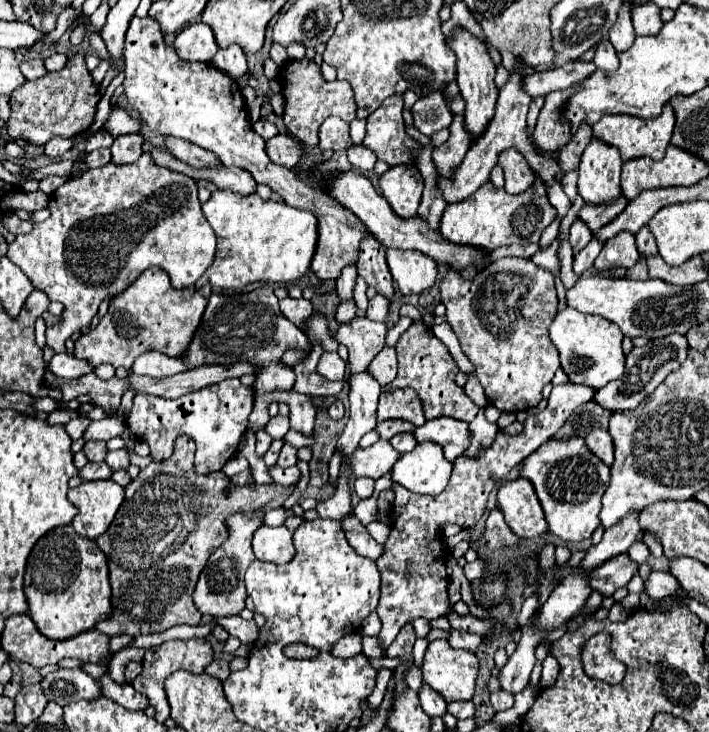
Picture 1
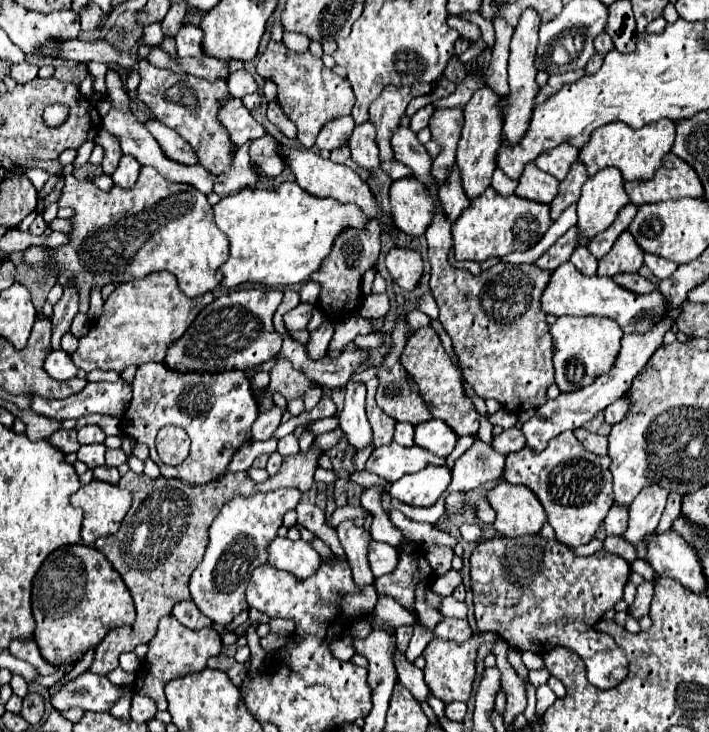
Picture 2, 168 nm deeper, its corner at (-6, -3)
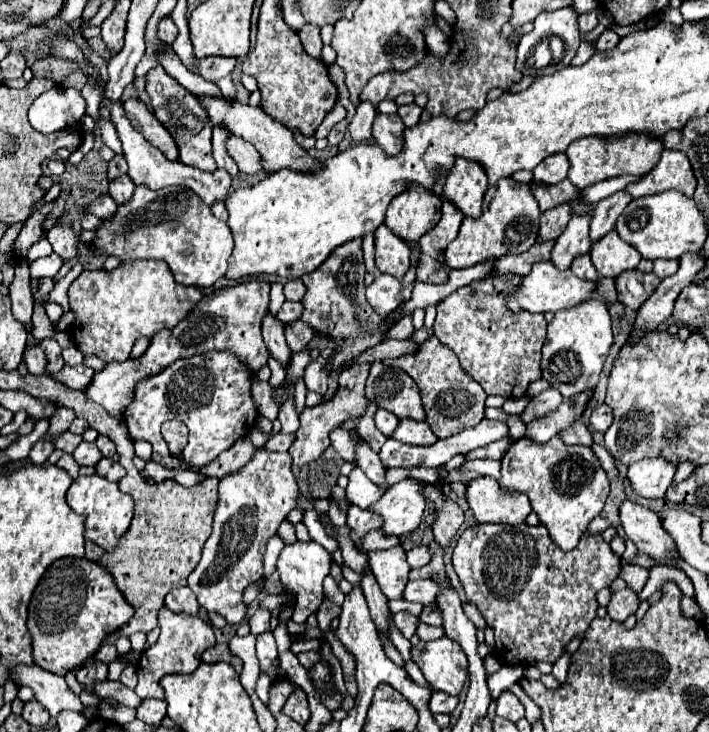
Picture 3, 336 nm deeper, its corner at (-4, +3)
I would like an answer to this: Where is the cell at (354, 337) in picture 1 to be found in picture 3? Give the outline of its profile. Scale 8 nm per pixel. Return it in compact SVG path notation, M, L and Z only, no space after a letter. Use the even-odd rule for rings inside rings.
M350 428L348 432L350 432L352 442L354 442L354 446L356 446L356 462L358 462L358 468L360 468L374 484L378 484L378 486L382 486L384 490L388 490L388 484L384 482L384 472L386 472L386 468L382 466L378 454L370 448L370 444L368 444L366 440L360 438L358 432L354 432L354 428Z

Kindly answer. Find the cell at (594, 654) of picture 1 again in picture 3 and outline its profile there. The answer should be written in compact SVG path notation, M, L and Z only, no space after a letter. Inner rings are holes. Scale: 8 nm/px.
M544 524L472 526L464 530L464 534L458 538L452 564L458 578L462 580L468 602L480 610L480 614L496 634L496 646L498 646L496 658L508 666L518 662L534 662L534 660L554 664L564 654L564 646L572 638L586 636L586 630L590 622L596 618L596 610L598 610L596 594L602 588L610 588L610 584L616 580L622 568L620 556L612 552L610 544L606 544L600 538L600 534L592 536L586 532L574 550L564 552L552 542Z

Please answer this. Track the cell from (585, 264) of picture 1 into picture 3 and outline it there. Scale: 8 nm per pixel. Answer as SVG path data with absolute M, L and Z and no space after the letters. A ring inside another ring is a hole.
M616 192L604 200L598 202L594 210L594 220L590 224L590 238L592 242L598 242L602 236L612 232L616 228L616 220L622 214L622 210L630 204L632 196L628 192Z

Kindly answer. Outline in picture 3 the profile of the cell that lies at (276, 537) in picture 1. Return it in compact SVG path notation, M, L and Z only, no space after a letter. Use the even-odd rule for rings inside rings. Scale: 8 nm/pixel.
M296 540L294 544L286 544L278 556L278 564L276 564L276 570L280 574L280 582L286 590L294 592L296 594L296 608L294 608L294 616L292 620L296 624L304 624L306 618L310 614L314 614L322 600L324 600L324 594L322 594L322 580L324 576L330 572L330 552L326 552L320 544L308 540L308 542L302 542L302 540Z

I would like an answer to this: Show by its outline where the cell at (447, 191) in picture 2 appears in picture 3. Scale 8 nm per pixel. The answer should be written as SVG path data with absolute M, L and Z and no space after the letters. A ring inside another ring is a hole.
M444 198L442 200L442 218L440 218L440 222L420 238L422 252L426 252L430 256L436 256L440 250L444 250L454 240L454 236L458 234L462 218L464 218L464 214L452 202L448 202Z

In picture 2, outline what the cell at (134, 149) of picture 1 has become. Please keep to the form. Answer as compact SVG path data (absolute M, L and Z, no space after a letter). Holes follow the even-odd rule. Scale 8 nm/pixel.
M122 156L120 160L120 166L116 168L116 172L112 174L112 180L114 180L114 186L120 186L120 188L132 188L136 184L136 178L140 174L140 164L136 158L132 156Z

